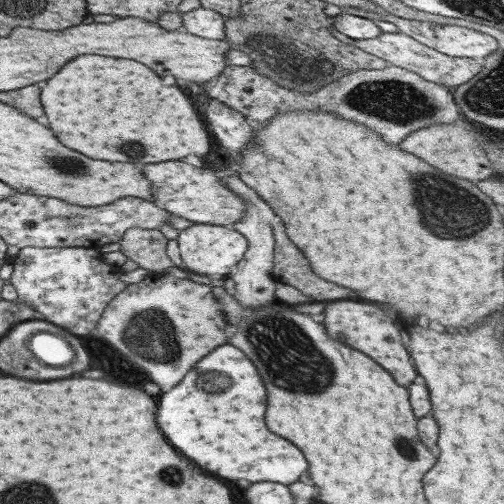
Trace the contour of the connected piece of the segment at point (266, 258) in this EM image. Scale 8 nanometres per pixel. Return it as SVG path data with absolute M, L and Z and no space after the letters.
M226 176L224 177L224 183L245 203L244 216L242 216L238 222L230 225L230 228L237 230L248 242L247 251L241 261L244 262L244 264L234 268L234 273L230 275L230 278L232 278L234 284L236 284L236 294L234 294L234 298L236 298L242 306L246 306L246 308L261 308L261 306L275 304L278 300L274 295L274 289L277 283L274 277L275 237L273 234L273 226L271 225L274 212L272 212L272 208L258 196L258 193L246 185L239 177Z

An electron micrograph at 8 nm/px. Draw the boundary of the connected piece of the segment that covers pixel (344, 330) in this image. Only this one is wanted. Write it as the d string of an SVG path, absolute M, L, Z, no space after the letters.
M330 302L324 308L324 326L326 326L326 332L330 338L340 340L340 342L368 354L382 368L386 368L398 384L406 387L414 382L417 370L413 365L413 359L402 346L396 324L378 306L362 304L362 302Z

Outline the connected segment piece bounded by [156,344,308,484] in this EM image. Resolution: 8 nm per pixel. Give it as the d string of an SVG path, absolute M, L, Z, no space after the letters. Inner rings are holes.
M224 344L204 356L186 380L162 394L156 420L160 430L164 426L164 436L174 448L190 460L196 460L198 466L222 478L292 484L308 470L308 462L294 444L268 432L264 414L266 388L258 370L240 348ZM202 376L206 376L212 384L202 384ZM186 386L192 392L190 396L198 396L198 400L182 400L182 394L188 396L188 392L184 392Z

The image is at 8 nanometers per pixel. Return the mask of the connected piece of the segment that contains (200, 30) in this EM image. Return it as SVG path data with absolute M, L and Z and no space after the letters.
M209 8L181 13L186 32L208 40L225 40L225 17Z

